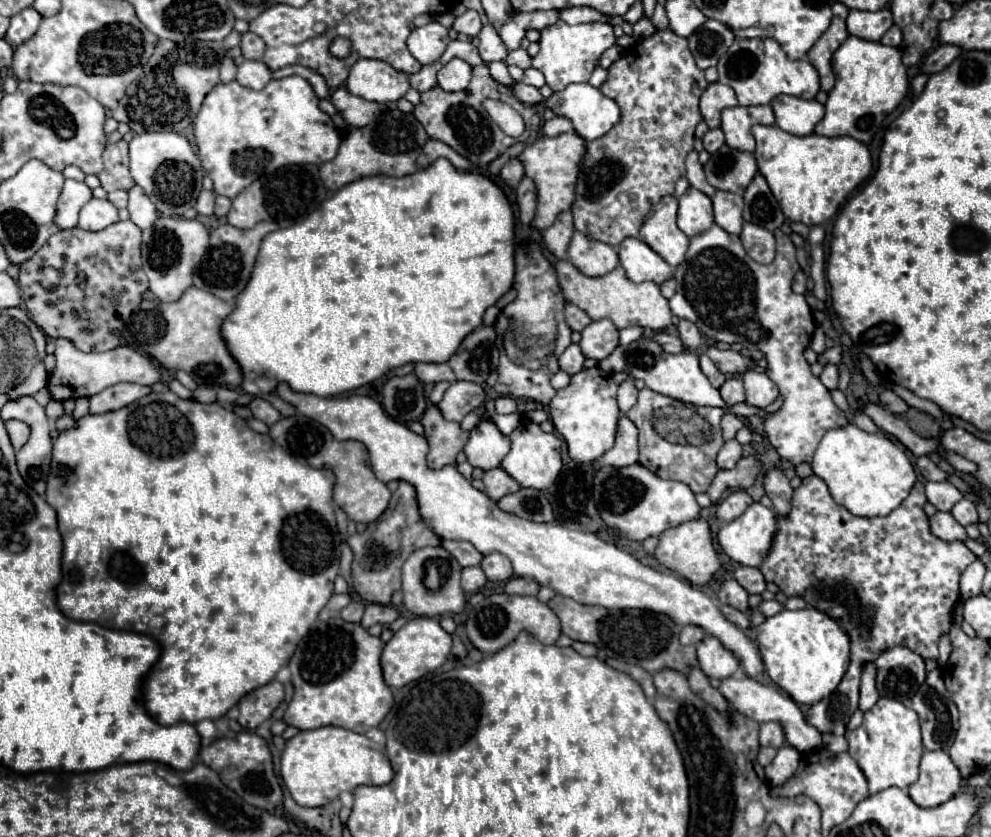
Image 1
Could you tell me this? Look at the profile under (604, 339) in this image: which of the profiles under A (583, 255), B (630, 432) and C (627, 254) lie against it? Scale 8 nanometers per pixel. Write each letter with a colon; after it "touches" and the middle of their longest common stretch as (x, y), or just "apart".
A: apart
B: apart
C: apart

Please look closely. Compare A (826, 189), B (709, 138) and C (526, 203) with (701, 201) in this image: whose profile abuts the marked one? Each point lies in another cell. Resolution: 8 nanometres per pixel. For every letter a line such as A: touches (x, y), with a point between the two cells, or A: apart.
A: apart
B: apart
C: apart

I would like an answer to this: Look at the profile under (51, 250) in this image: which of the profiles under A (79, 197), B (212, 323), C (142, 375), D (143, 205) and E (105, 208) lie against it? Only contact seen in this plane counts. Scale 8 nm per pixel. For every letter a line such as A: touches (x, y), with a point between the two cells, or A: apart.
A: touches (67, 229)
B: touches (127, 320)
C: touches (86, 351)
D: touches (134, 223)
E: touches (97, 230)

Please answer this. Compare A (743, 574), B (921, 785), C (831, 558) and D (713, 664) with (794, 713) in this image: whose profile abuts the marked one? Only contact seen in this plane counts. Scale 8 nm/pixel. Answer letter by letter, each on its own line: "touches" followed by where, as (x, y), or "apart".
A: apart
B: apart
C: touches (811, 724)
D: touches (727, 677)

